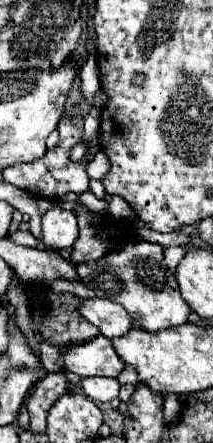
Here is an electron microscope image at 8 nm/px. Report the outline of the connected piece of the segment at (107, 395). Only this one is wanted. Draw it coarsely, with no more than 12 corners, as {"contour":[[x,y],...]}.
{"contour":[[86,377],[82,389],[92,401],[112,401],[120,383],[112,377]]}

